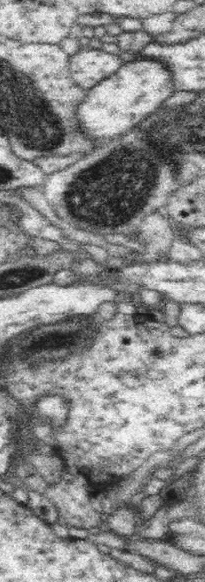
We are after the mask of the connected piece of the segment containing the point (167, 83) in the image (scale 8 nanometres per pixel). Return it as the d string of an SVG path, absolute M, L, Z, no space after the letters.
M138 59L121 65L116 73L99 81L96 87L88 88L86 99L82 99L76 107L76 119L86 139L100 143L106 137L120 137L134 125L140 125L150 113L162 107L164 101L169 101L173 94L169 71L149 59Z

